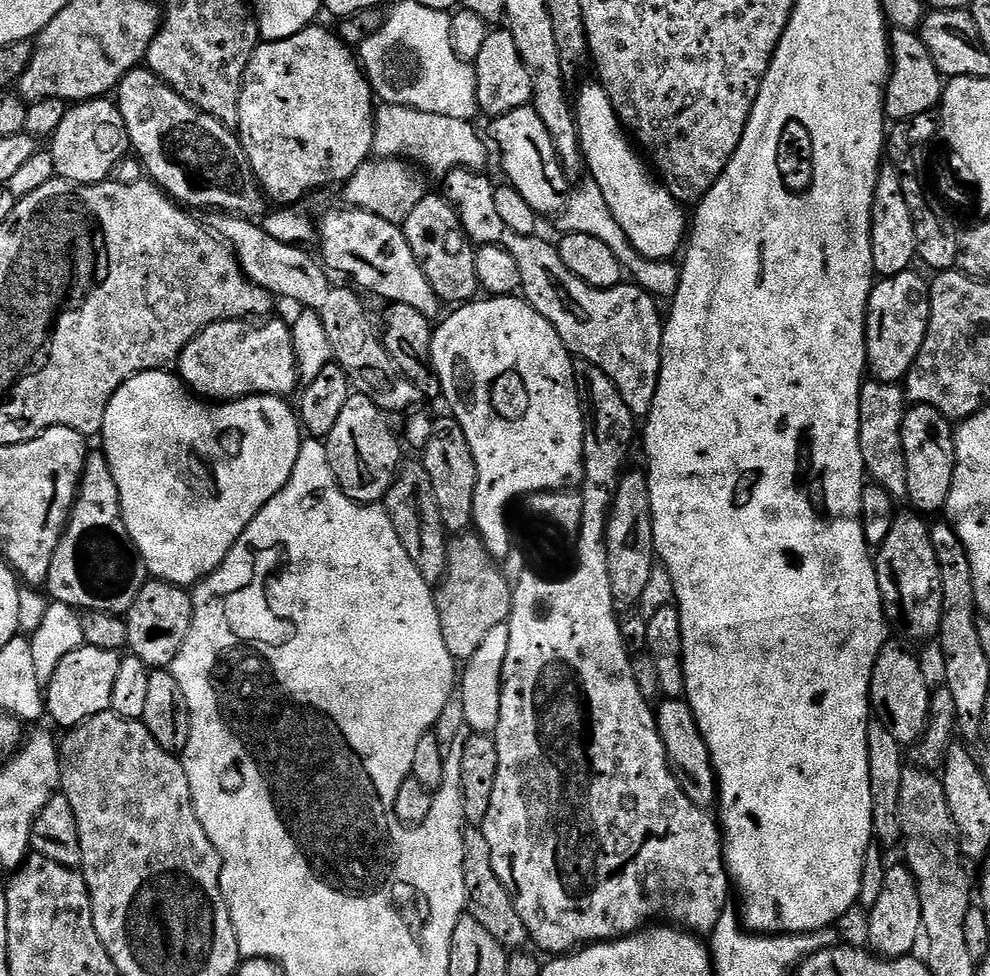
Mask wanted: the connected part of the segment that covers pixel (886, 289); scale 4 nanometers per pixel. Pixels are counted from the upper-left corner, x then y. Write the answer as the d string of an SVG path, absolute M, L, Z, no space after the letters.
M916 270L877 279L873 283L872 293L868 299L868 317L864 323L868 351L867 371L871 379L880 380L883 384L900 384L907 376L910 366L914 366L914 358L918 358L918 350L922 350L922 342L926 342L929 322L930 284L927 279L923 280Z

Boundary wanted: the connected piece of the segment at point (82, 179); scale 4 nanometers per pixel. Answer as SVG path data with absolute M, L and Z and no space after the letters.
M108 98L73 103L50 144L57 177L72 184L100 184L119 169L121 160L130 152L128 131L124 129L119 107Z

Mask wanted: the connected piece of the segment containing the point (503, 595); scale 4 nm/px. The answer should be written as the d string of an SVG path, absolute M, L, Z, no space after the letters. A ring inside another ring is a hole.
M469 530L463 534L456 534L449 539L448 569L435 589L434 595L442 622L442 639L446 642L446 650L450 650L450 654L458 662L469 660L478 651L478 646L482 646L482 641L490 634L490 630L494 630L494 626L508 623L508 615L512 609L513 585L510 580L508 584L507 578L500 573L500 568L501 565L489 555L486 546L475 531Z

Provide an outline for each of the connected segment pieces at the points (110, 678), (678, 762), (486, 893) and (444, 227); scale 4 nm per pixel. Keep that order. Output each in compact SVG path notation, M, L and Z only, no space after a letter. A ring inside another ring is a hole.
M84 644L67 654L46 687L46 716L63 730L80 727L90 718L109 711L112 707L114 682L118 675L121 653L110 650L98 650Z
M664 698L659 701L659 704L655 709L658 734L662 738L662 746L668 755L670 770L678 786L682 786L682 794L686 794L686 798L690 798L694 806L705 810L715 809L718 804L716 770L712 765L710 750L698 730L698 722L694 718L692 707L684 698L679 700Z
M476 826L464 829L464 881L468 891L467 915L473 916L504 949L523 949L530 940L526 922L522 922L512 896L506 890L506 886L502 886L498 874L494 874L494 862L490 858L490 842L486 842L483 831Z
M425 194L422 202L418 202L418 206L410 214L406 231L410 250L414 250L416 259L423 264L426 282L430 282L441 305L459 306L471 304L477 299L481 286L478 282L478 270L474 270L476 248L464 232L456 207L447 198L440 194Z

